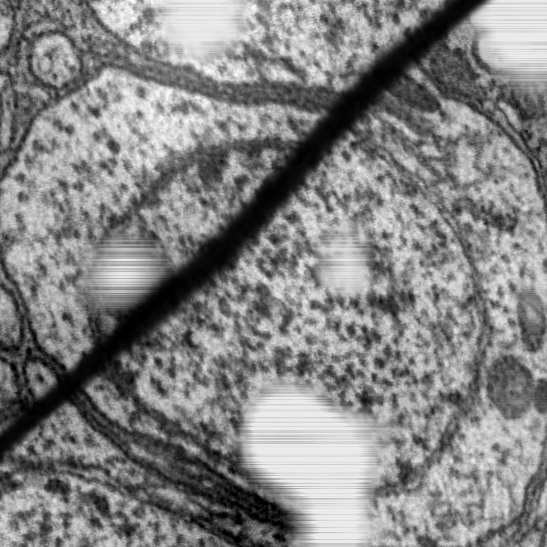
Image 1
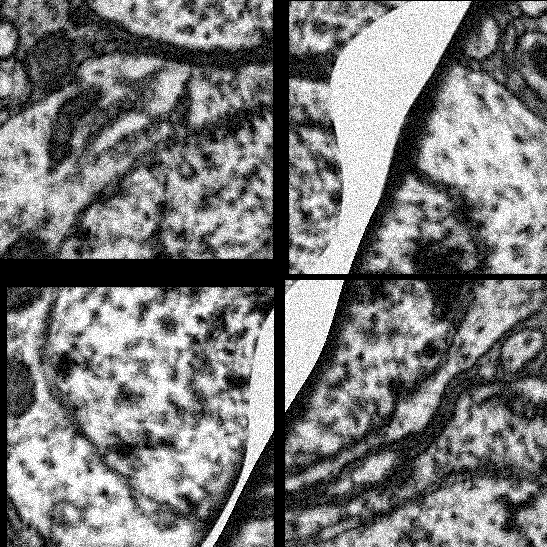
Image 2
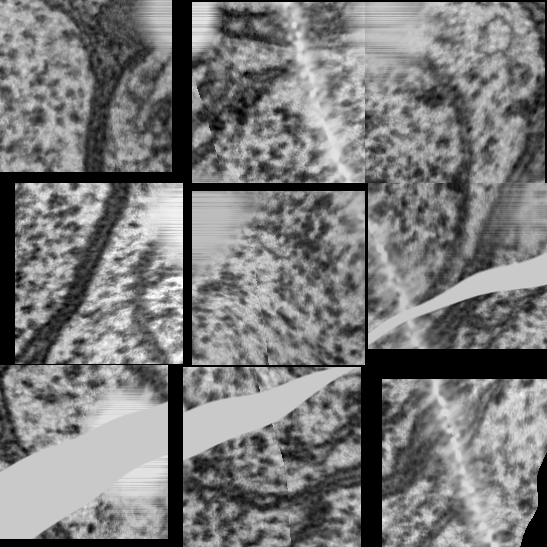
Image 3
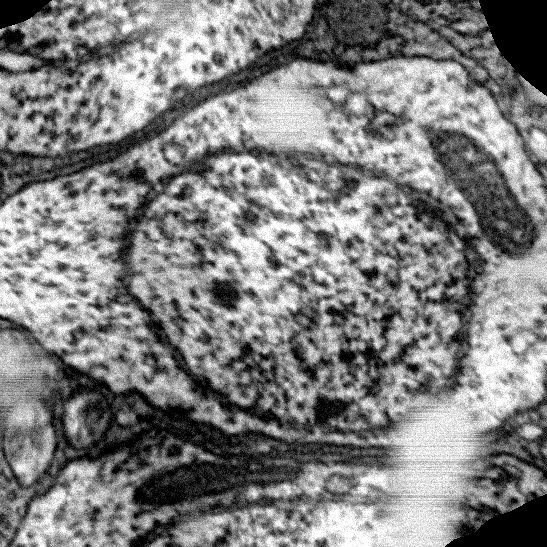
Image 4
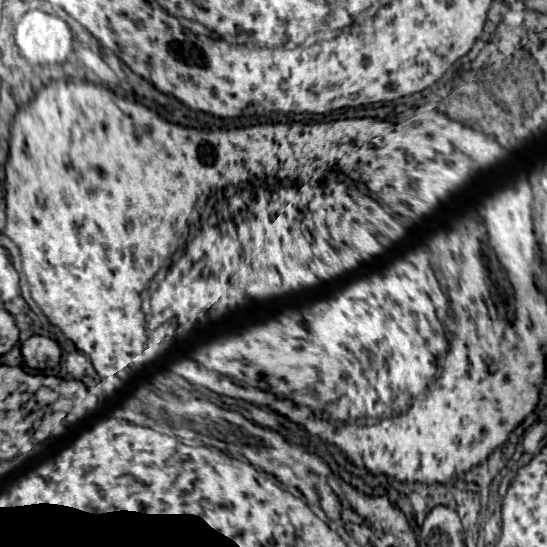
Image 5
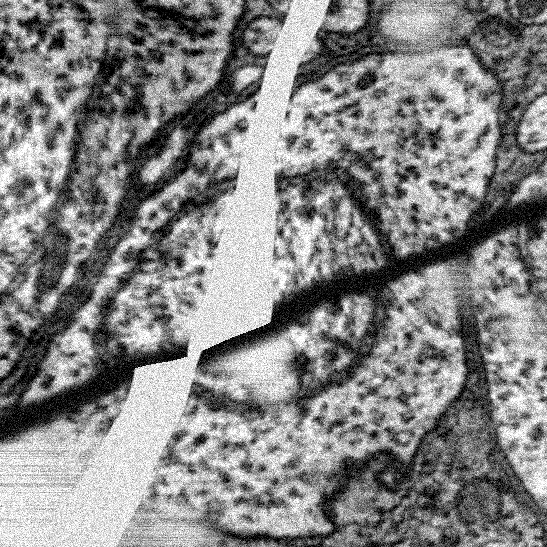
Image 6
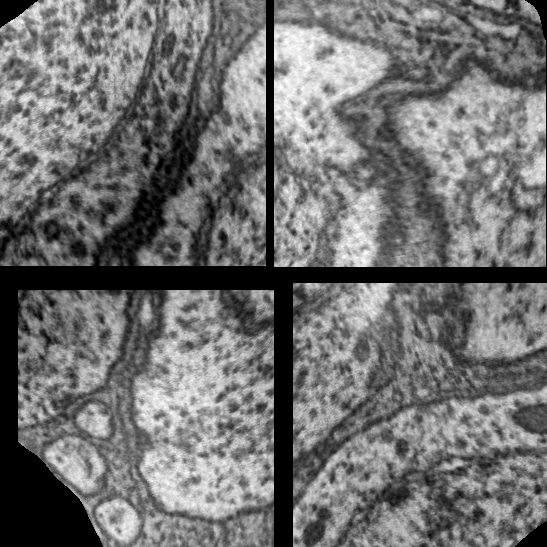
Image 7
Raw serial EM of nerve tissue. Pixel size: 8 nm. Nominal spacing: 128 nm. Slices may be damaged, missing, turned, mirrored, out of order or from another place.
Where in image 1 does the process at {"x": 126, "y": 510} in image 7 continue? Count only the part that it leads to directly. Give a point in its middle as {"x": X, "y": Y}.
{"x": 1, "y": 323}

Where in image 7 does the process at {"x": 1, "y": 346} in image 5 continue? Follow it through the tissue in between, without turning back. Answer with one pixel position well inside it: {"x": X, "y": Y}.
{"x": 73, "y": 456}

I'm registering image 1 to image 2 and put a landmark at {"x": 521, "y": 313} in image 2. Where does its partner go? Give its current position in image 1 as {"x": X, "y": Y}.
{"x": 51, "y": 330}

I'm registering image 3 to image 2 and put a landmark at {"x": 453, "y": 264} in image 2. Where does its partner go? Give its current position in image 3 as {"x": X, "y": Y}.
{"x": 212, "y": 482}

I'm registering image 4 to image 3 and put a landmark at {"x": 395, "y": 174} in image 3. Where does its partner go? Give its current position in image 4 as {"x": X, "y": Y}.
{"x": 399, "y": 355}

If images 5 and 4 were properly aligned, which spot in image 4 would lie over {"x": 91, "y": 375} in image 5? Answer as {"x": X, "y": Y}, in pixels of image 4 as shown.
{"x": 151, "y": 399}

